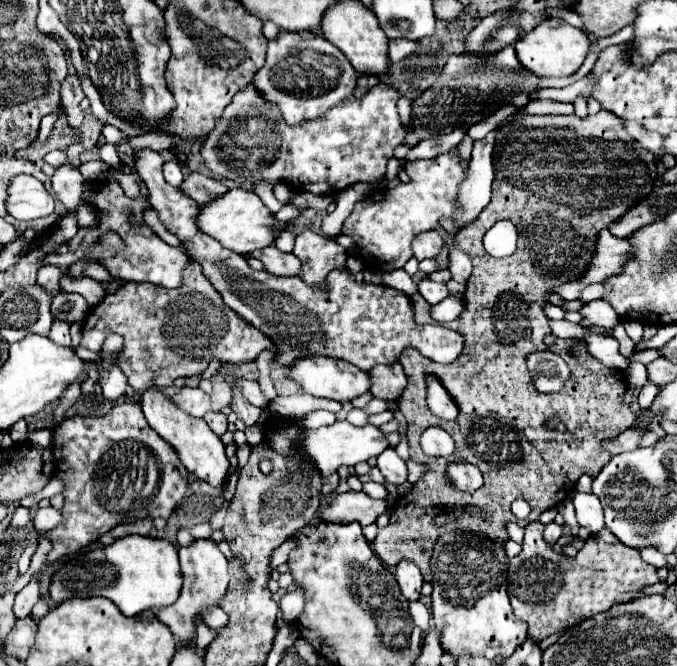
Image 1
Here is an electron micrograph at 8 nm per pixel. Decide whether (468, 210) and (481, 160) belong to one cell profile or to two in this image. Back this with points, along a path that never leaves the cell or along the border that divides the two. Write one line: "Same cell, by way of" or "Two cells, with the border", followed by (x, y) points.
Same cell, by way of (477, 185)

